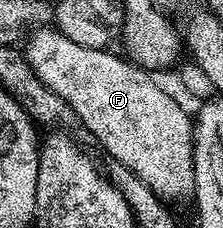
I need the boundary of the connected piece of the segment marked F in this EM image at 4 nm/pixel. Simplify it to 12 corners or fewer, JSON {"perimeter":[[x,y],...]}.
{"perimeter":[[53,25],[36,77],[163,201],[194,193],[194,123],[151,72]]}

